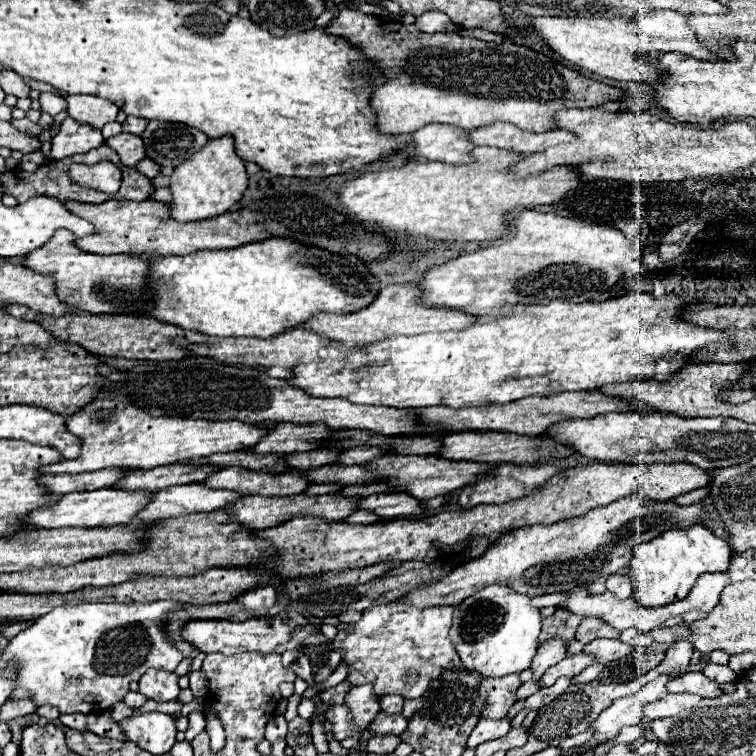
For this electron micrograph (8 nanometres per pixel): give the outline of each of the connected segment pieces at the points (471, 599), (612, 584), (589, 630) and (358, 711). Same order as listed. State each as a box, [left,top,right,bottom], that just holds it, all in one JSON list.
[[450,584,540,678],[606,574,632,600],[576,618,620,644],[344,684,380,732]]

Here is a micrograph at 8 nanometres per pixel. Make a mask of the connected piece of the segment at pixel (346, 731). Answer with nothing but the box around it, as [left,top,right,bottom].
[324,706,358,742]

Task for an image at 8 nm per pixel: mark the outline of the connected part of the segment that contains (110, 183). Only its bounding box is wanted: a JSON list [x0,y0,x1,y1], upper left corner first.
[70,161,122,194]

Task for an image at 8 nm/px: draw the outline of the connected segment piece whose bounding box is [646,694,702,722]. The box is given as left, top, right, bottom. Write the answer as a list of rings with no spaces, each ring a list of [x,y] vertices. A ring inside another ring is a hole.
[[[668,694],[646,706],[646,720],[658,720],[664,716],[676,716],[682,710],[690,709],[696,706],[702,698],[694,694]]]

